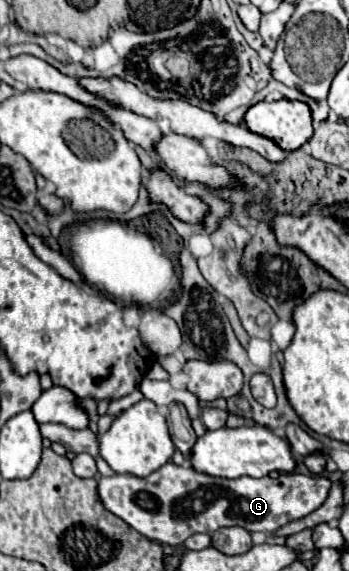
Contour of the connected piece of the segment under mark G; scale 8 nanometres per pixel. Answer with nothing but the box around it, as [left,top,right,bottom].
[99,460,331,547]

